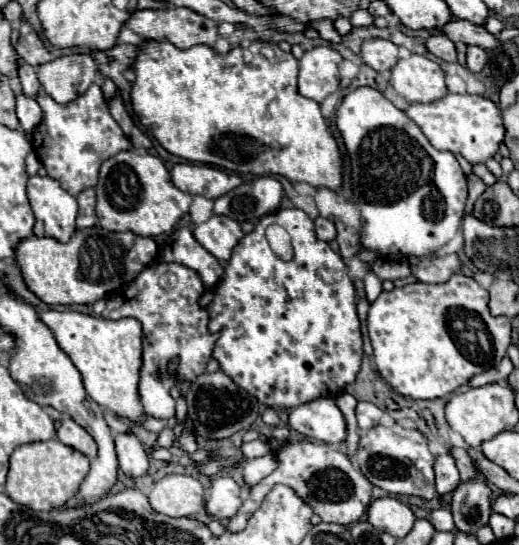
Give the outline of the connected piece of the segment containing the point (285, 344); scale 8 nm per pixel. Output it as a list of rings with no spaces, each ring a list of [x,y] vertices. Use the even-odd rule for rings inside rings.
[[[280,208],[264,216],[254,232],[246,234],[234,250],[216,288],[216,296],[208,306],[210,330],[220,332],[214,348],[214,358],[220,362],[220,370],[238,382],[240,388],[254,394],[262,404],[286,410],[318,396],[334,398],[338,390],[356,378],[364,356],[354,284],[346,272],[344,260],[328,246],[328,242],[318,240],[316,232],[312,232],[312,224],[308,214],[298,208]],[[270,224],[280,224],[290,234],[294,250],[292,260],[286,262],[272,252],[266,240],[266,228]]]

